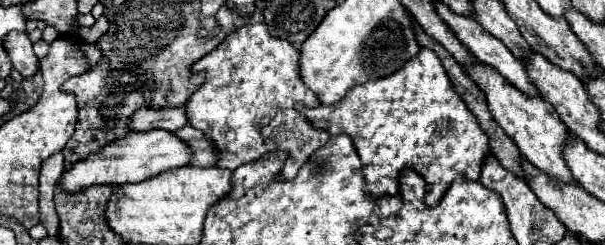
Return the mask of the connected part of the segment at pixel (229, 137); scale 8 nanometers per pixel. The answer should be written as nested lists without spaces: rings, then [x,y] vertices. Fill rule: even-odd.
[[[263,20],[241,26],[213,50],[201,58],[193,72],[205,72],[205,82],[187,102],[189,126],[201,130],[217,150],[217,168],[235,170],[269,152],[285,150],[291,160],[283,166],[281,180],[291,180],[301,164],[305,164],[315,150],[325,146],[329,134],[313,128],[305,116],[295,112],[295,96],[313,108],[317,96],[299,78],[299,50],[287,40],[273,38]]]

